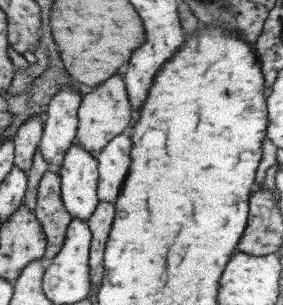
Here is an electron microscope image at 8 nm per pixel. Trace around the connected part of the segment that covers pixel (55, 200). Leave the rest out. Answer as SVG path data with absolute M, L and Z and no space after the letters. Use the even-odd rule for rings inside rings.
M52 170L46 172L42 175L37 187L33 213L42 227L46 239L45 253L42 259L44 262L50 262L63 245L71 217L62 205L59 176Z

